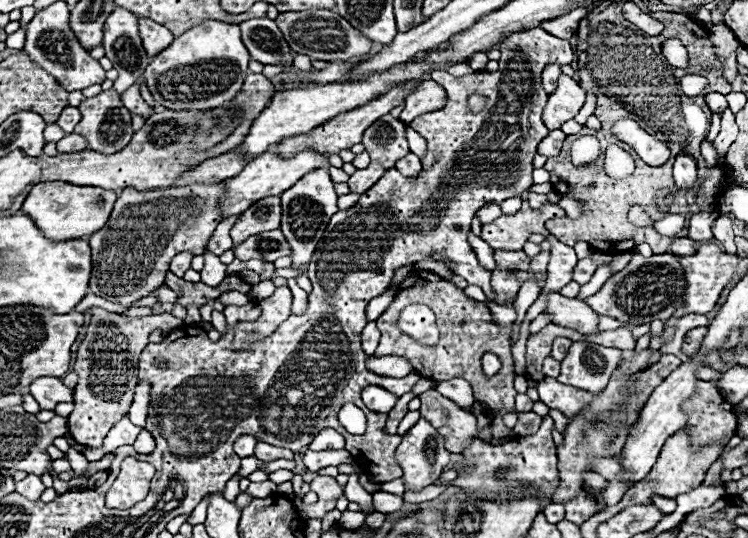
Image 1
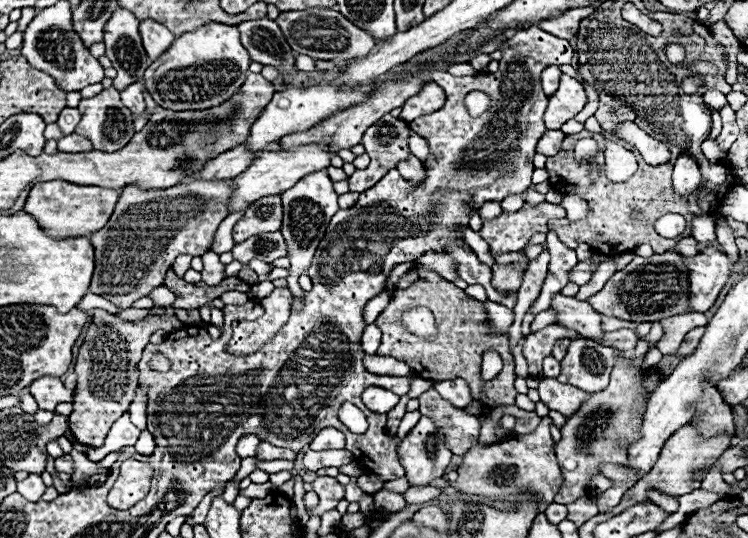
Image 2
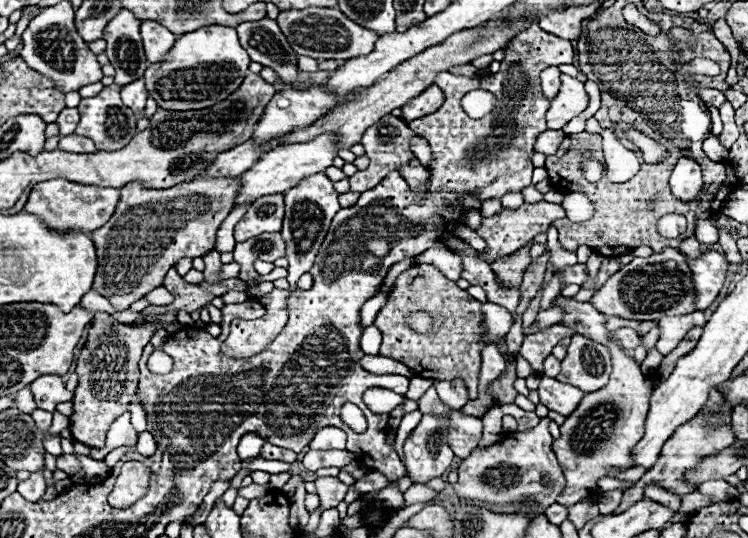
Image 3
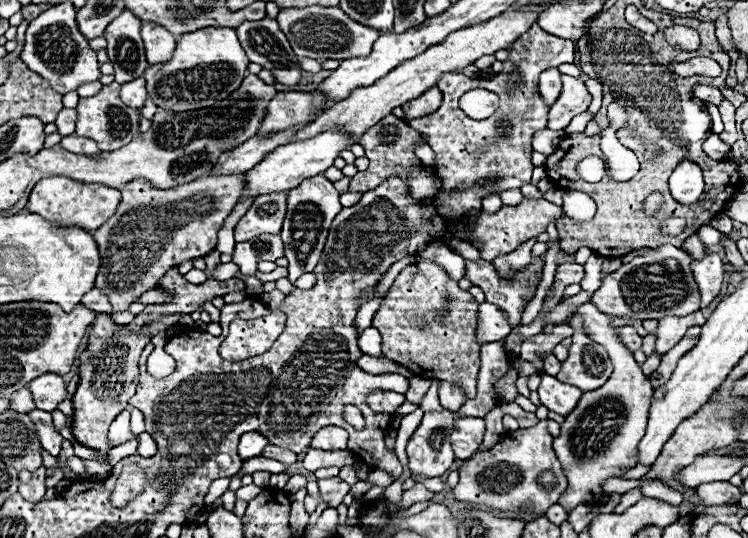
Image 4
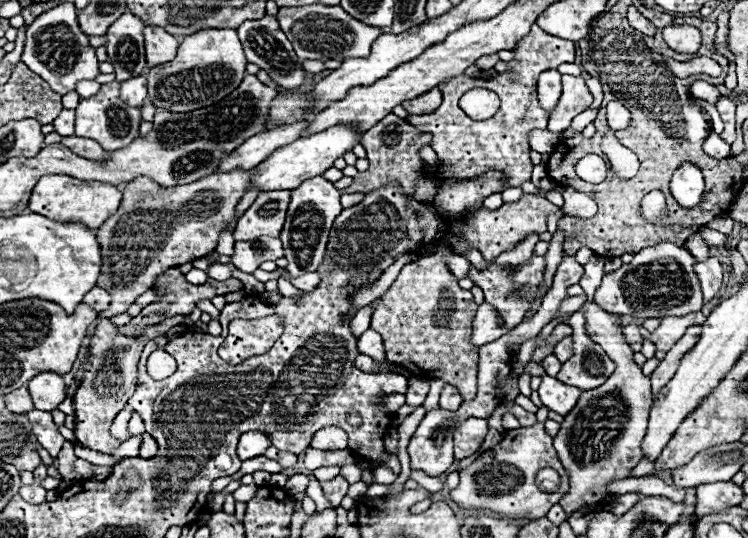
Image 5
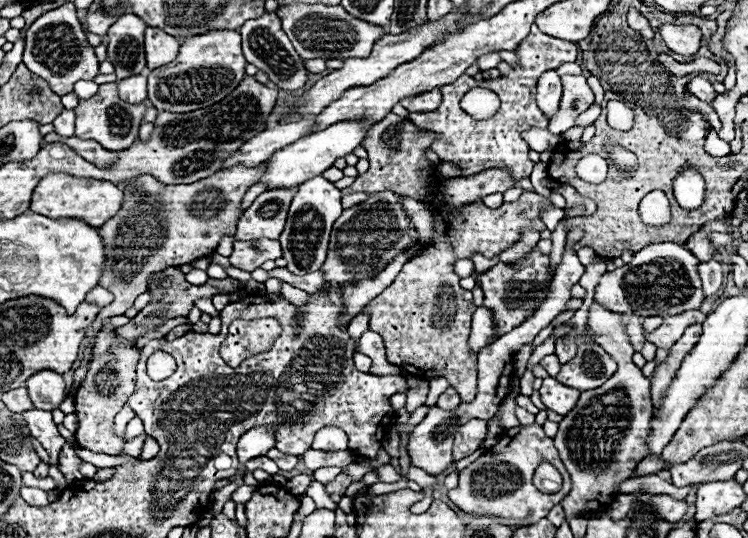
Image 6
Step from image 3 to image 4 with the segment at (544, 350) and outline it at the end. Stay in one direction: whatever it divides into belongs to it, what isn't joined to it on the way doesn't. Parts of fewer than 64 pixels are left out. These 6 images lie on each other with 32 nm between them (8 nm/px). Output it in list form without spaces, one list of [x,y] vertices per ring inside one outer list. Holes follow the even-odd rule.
[[[556,324],[550,334],[540,332],[540,334],[536,334],[536,336],[526,338],[526,342],[522,342],[522,350],[520,350],[518,356],[520,356],[520,360],[528,360],[528,362],[532,362],[538,370],[542,370],[542,360],[546,358],[546,354],[550,354],[552,348],[554,348],[558,342],[562,342],[564,338],[568,338],[568,336],[572,336],[572,334],[574,334],[574,330],[572,330],[570,326],[566,326],[566,324]]]

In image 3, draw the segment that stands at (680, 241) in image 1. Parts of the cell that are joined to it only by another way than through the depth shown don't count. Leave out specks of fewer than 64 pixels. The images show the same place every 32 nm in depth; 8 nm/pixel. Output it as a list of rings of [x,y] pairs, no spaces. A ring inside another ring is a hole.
[[[694,236],[682,240],[680,246],[678,246],[678,250],[680,250],[682,254],[686,254],[689,259],[698,258],[703,254],[702,244],[698,242]]]

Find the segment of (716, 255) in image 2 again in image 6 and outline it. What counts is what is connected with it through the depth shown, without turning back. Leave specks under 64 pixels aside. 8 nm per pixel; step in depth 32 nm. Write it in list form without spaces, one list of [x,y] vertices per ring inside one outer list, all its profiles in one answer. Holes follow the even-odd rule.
[[[708,260],[708,262],[700,262],[698,264],[698,274],[700,274],[700,280],[702,280],[702,290],[704,290],[704,296],[710,298],[718,292],[718,288],[722,286],[722,264],[718,260]]]

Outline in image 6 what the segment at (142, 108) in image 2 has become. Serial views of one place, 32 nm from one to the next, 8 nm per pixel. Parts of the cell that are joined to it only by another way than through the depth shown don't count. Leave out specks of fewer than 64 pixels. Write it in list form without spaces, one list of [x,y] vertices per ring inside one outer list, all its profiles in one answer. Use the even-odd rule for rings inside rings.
[[[130,76],[126,80],[118,80],[118,94],[128,104],[142,104],[146,98],[146,76]]]

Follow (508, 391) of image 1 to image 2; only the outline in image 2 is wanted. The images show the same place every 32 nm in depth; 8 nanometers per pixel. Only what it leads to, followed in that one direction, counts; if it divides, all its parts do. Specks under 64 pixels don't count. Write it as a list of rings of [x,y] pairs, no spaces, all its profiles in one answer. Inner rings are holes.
[[[414,268],[408,274],[404,274],[396,286],[396,292],[386,306],[386,310],[378,316],[376,326],[382,330],[382,342],[378,348],[378,356],[394,356],[408,362],[418,376],[430,378],[430,380],[452,380],[452,378],[464,378],[472,390],[474,400],[486,400],[490,402],[490,408],[502,408],[515,404],[516,390],[514,390],[514,358],[508,348],[508,334],[498,334],[488,324],[488,314],[482,302],[476,302],[474,298],[466,296],[464,290],[454,286],[452,282],[444,280],[436,272],[428,268]],[[410,306],[426,306],[436,316],[438,326],[438,338],[436,342],[422,342],[420,338],[412,336],[402,328],[402,312]],[[494,348],[504,362],[502,372],[490,380],[482,380],[480,372],[480,360],[482,352]]]

